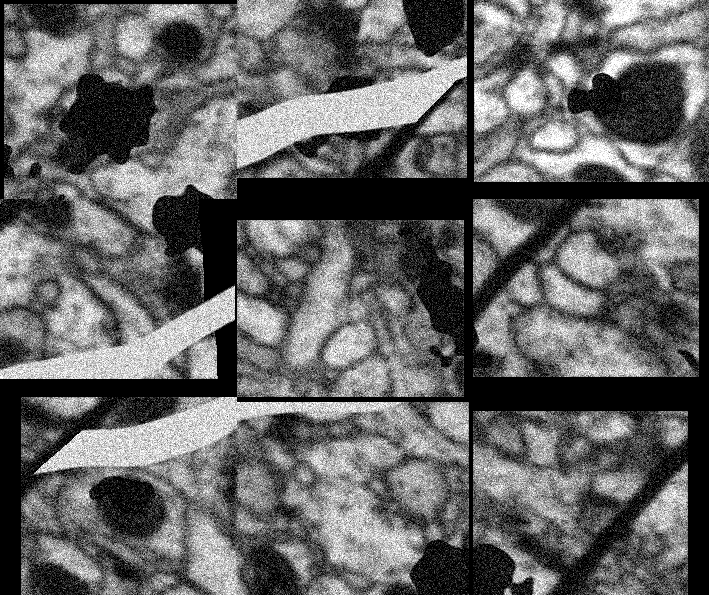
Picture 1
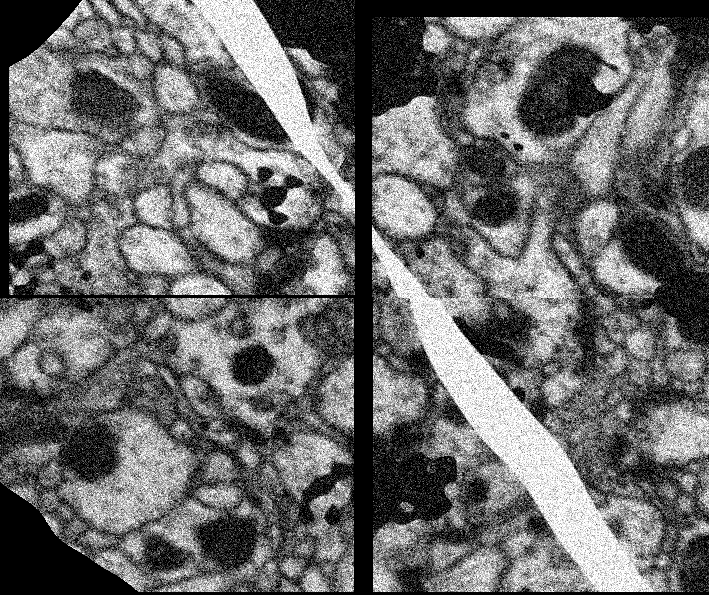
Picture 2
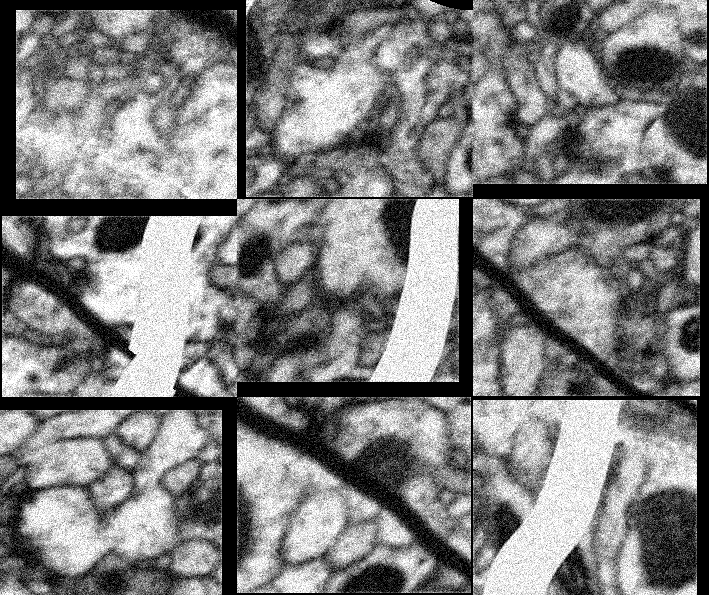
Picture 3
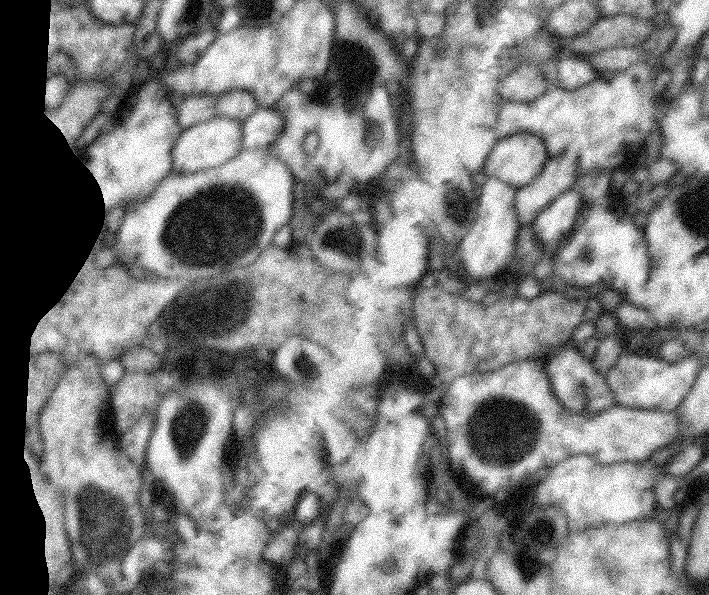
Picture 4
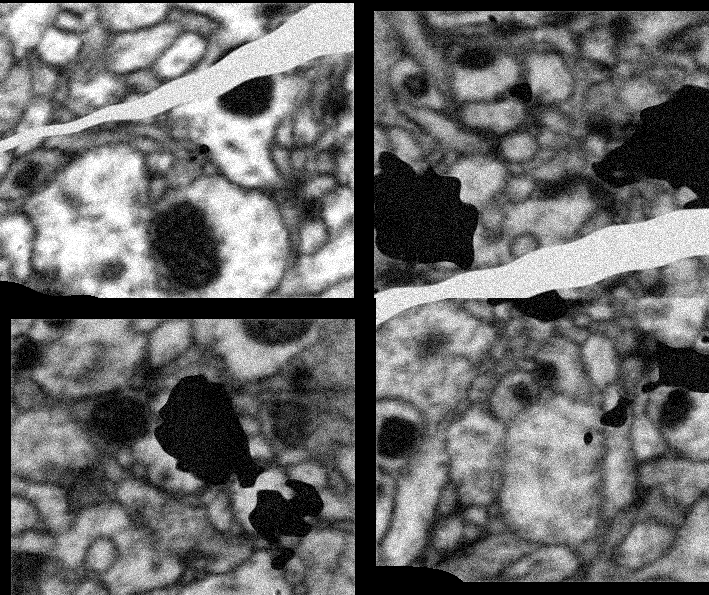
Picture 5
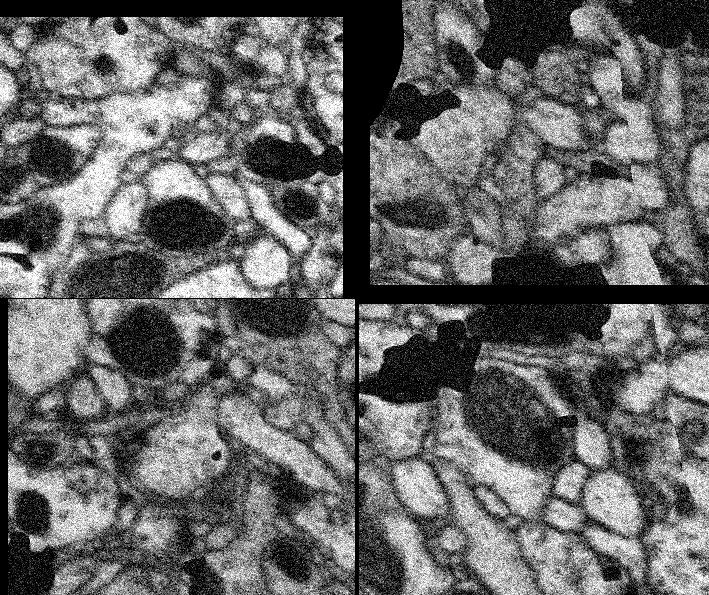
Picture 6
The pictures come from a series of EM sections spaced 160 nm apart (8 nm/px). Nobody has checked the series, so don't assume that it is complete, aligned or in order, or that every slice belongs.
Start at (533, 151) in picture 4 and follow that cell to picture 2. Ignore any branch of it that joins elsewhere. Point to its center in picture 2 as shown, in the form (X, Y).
(224, 229)

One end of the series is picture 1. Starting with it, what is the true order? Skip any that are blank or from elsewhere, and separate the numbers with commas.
1, 6, 2, 3, 5, 4

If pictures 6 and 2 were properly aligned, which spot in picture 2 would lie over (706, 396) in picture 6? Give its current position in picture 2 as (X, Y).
(412, 183)

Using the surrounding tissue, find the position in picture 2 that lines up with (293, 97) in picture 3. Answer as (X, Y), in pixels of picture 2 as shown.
(83, 371)

